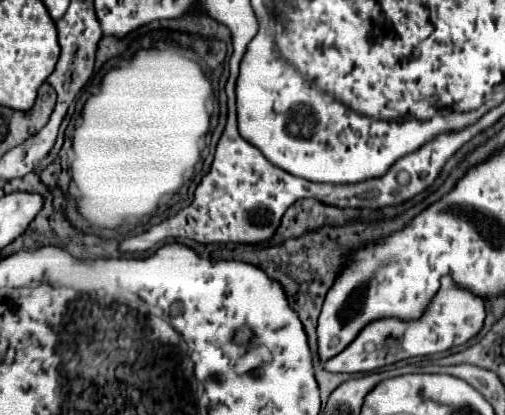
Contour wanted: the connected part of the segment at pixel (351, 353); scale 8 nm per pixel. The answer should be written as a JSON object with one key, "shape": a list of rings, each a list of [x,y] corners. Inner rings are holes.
{"shape":[[[448,276],[442,280],[442,288],[438,294],[434,294],[434,300],[426,306],[426,312],[422,312],[420,318],[414,320],[400,320],[400,318],[380,318],[370,324],[366,324],[360,334],[348,344],[346,350],[324,362],[324,368],[328,372],[370,372],[412,356],[428,356],[436,352],[444,352],[452,346],[466,344],[470,338],[478,334],[484,322],[484,304],[480,296],[474,296],[474,292],[466,292],[466,288],[458,288]]]}

